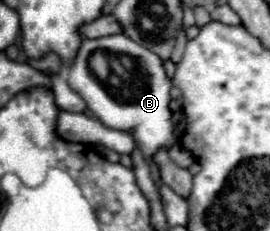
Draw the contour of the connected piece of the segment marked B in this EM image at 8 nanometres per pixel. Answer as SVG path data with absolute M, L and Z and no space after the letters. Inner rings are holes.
M112 35L112 37L100 37L100 39L84 39L82 47L78 51L78 57L68 67L68 85L86 101L88 109L100 119L106 127L118 129L124 133L130 133L140 155L146 159L152 171L152 179L156 187L160 189L164 183L160 179L160 169L154 163L154 155L160 149L170 149L178 141L174 137L174 123L172 123L172 109L170 109L170 89L172 81L164 71L164 61L150 51L148 47L132 41L126 35ZM94 51L104 51L108 55L128 55L128 61L132 63L132 89L118 89L110 83L102 83L90 69L88 59Z

